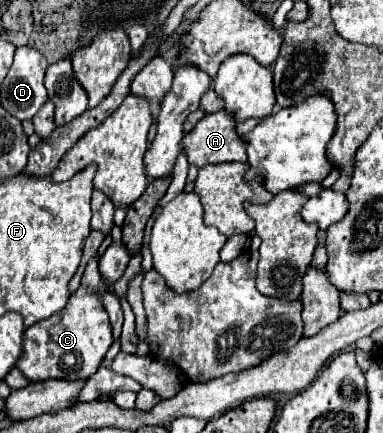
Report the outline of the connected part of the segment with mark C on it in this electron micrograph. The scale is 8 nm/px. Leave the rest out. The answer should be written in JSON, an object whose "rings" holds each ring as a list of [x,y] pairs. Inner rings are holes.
{"rings":[[[94,255],[82,275],[80,287],[70,295],[68,305],[60,315],[44,319],[28,327],[22,335],[22,355],[16,367],[28,381],[46,381],[46,379],[88,379],[100,367],[106,351],[112,345],[112,329],[108,313],[100,295],[110,293],[108,281],[98,269],[100,257]]]}

